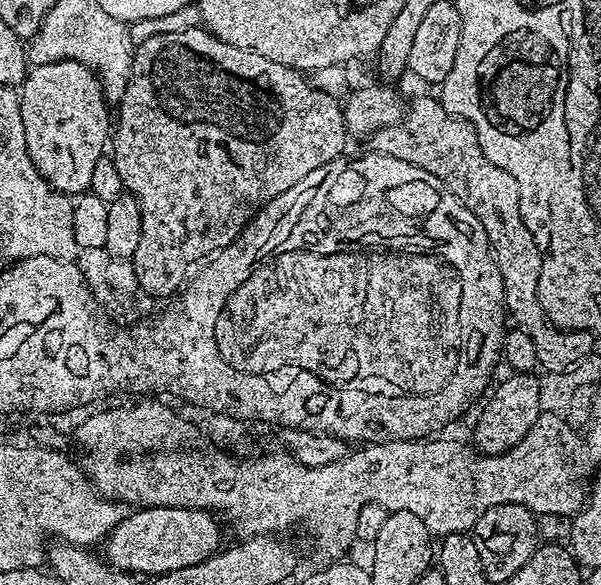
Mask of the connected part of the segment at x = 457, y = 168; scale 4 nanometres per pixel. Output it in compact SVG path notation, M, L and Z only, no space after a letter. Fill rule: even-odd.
M435 96L420 97L409 109L407 106L406 112L399 121L394 122L393 125L384 125L373 133L370 144L375 152L390 155L394 159L402 159L406 163L414 163L414 167L422 167L422 171L430 171L430 175L442 179L444 186L475 215L478 223L482 223L488 236L488 245L492 249L492 258L496 260L496 266L502 275L505 310L511 316L513 313L520 320L517 322L524 323L528 317L528 297L530 301L528 269L538 271L542 267L542 255L538 251L538 243L534 243L534 235L530 235L530 231L522 219L518 183L514 183L514 175L502 171L502 167L494 167L494 163L490 163L490 159L486 159L486 155L482 155L478 135L470 122L446 111L444 104Z

